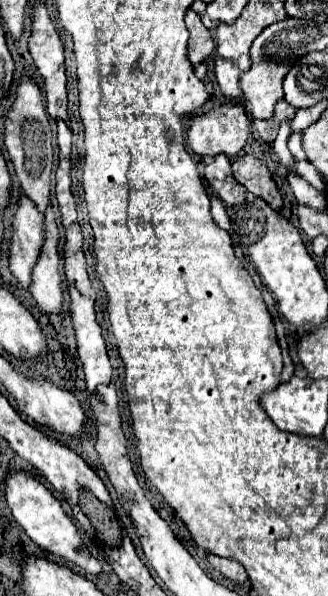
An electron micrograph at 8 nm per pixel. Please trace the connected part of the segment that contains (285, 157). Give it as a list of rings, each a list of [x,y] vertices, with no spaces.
[[[283,122],[280,124],[277,138],[274,141],[274,152],[279,158],[279,162],[287,168],[287,172],[296,173],[295,159],[288,149],[288,137],[291,133],[291,125],[289,122]]]

